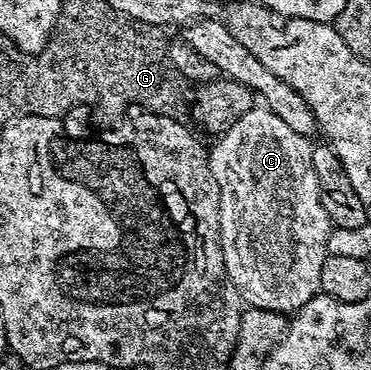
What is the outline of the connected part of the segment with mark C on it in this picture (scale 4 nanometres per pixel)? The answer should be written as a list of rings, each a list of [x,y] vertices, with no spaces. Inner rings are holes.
[[[258,105],[253,111],[244,113],[244,117],[215,142],[218,144],[209,148],[212,177],[216,177],[220,189],[224,263],[232,285],[236,285],[242,295],[243,304],[297,313],[322,290],[320,269],[324,269],[332,224],[322,204],[316,169],[312,165],[314,147],[310,142],[307,136],[296,133],[296,129],[288,129],[276,113]]]

